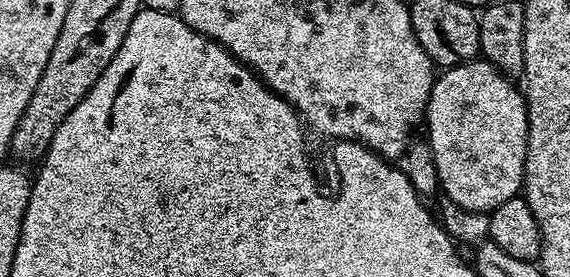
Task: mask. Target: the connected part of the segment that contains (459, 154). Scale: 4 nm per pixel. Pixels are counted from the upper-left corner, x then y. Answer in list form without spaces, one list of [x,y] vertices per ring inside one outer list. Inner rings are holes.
[[[483,59],[464,61],[460,65],[445,68],[441,73],[444,74],[441,77],[439,74],[432,82],[428,110],[424,112],[424,121],[426,122],[426,126],[428,125],[426,140],[434,155],[434,167],[438,167],[440,189],[443,196],[452,200],[458,208],[464,208],[470,212],[491,214],[493,209],[502,207],[502,203],[506,203],[510,198],[517,196],[524,188],[524,168],[526,167],[526,151],[528,150],[528,103],[525,94],[519,88],[516,90],[508,82],[511,80],[501,73],[495,65]]]

